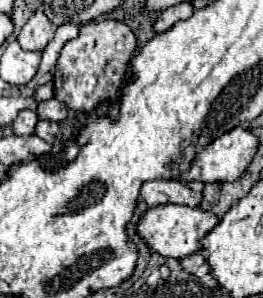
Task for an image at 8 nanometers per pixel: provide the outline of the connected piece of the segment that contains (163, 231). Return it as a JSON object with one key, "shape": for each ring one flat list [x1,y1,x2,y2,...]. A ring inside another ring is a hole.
{"shape":[[157,205,151,207,145,217,137,225,137,233,145,239,151,251,165,255,165,257,175,257,183,259,189,257,197,251,201,251,201,239,219,223,219,217,213,215,211,211,203,211,199,207,187,207,187,205]]}

